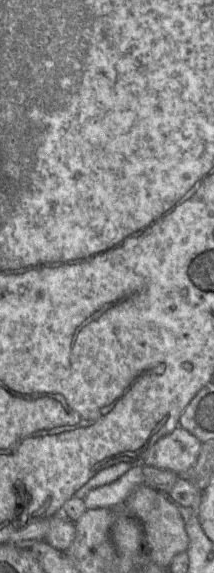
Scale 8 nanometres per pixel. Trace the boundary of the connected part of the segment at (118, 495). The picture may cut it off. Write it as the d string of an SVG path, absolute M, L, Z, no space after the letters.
M134 464L133 467L111 484L91 490L84 498L87 509L121 507L127 497L139 485L144 484L143 466Z

